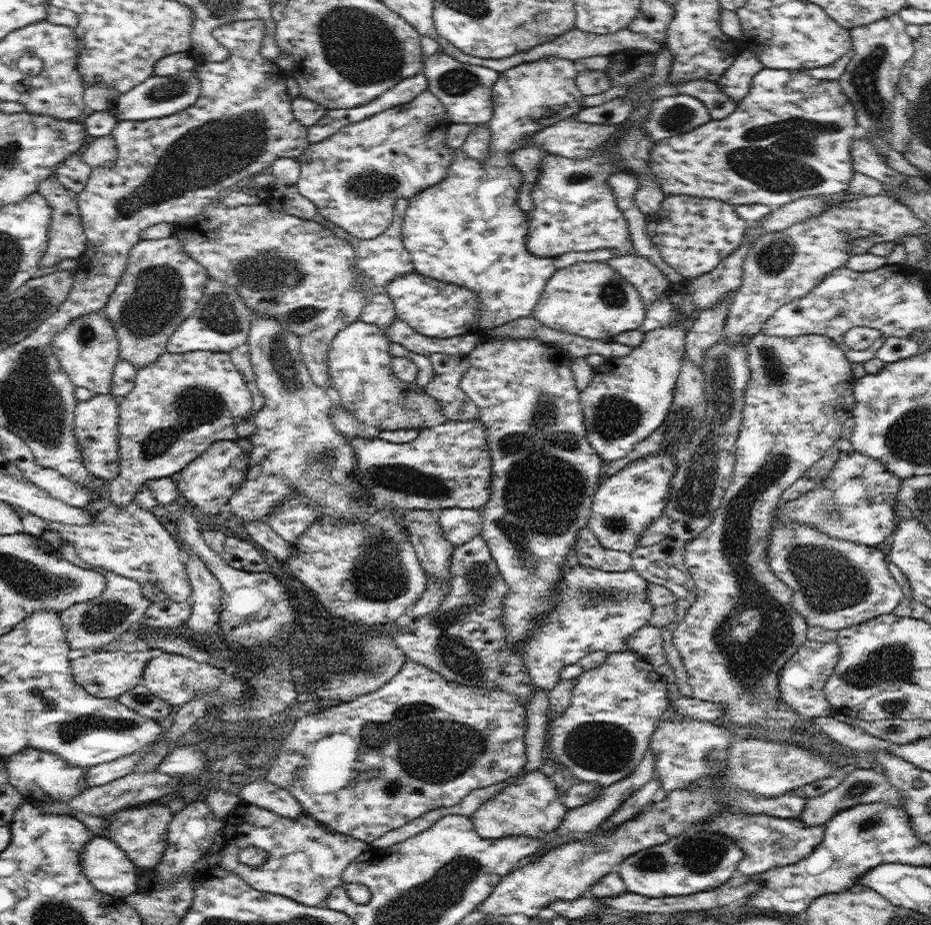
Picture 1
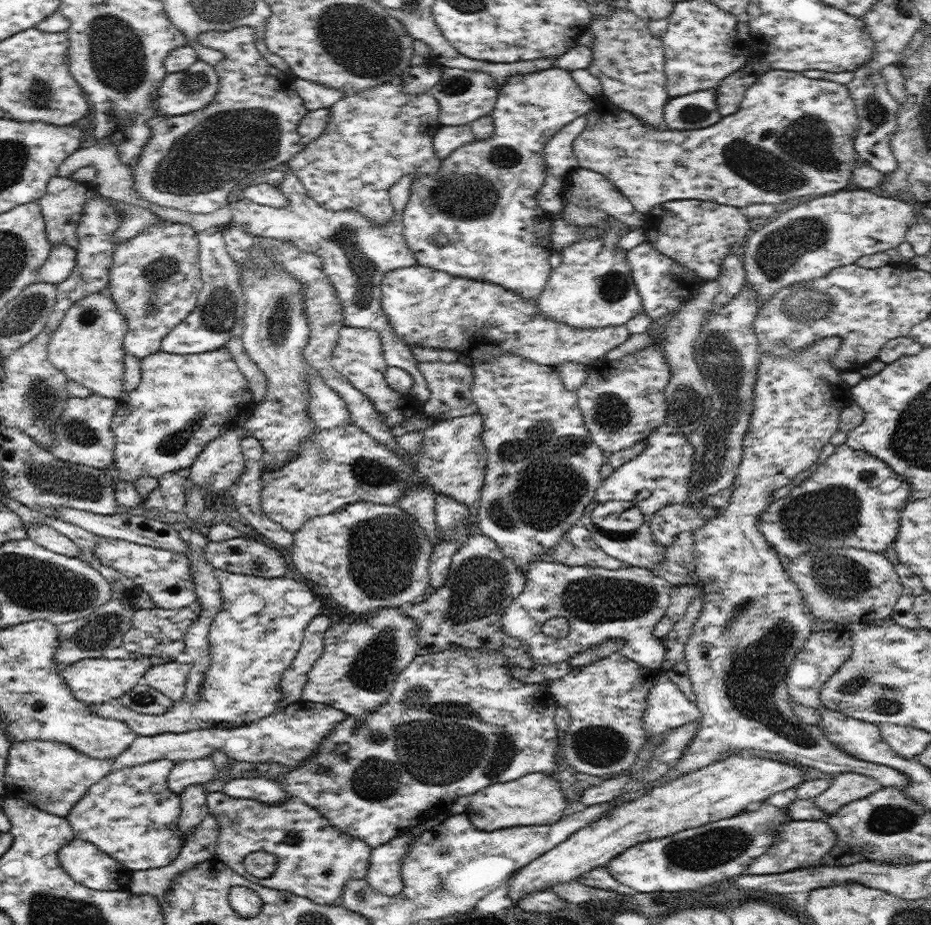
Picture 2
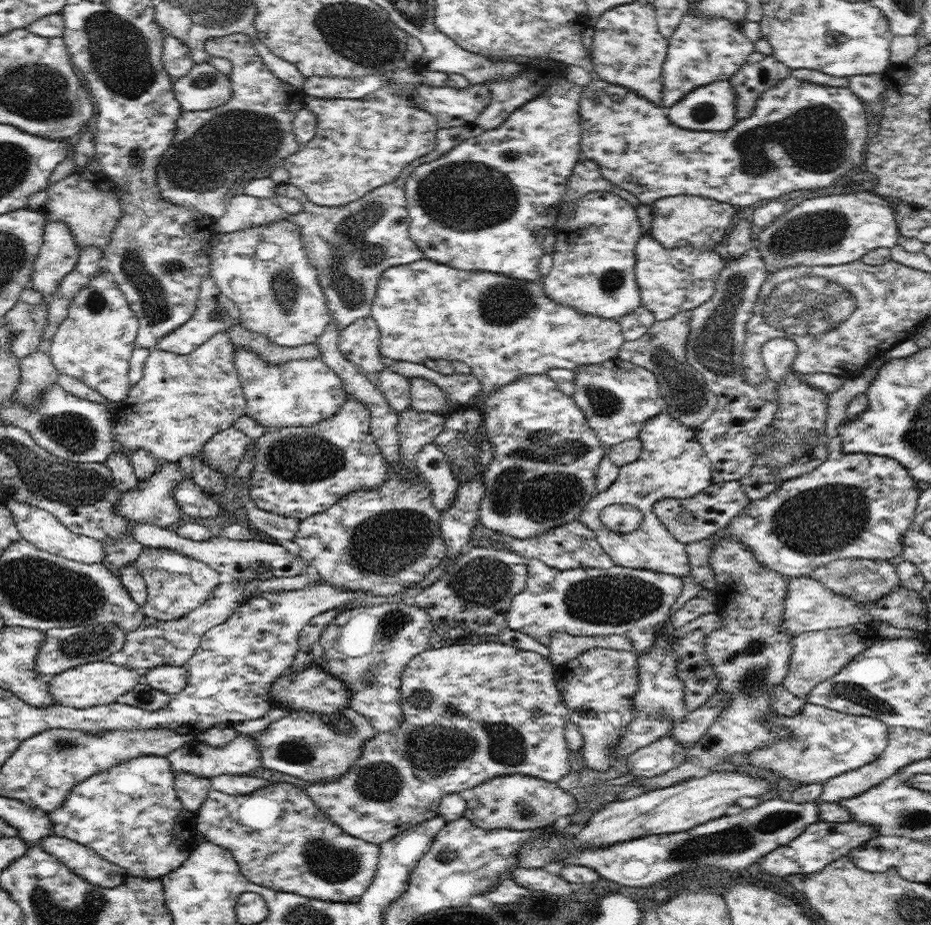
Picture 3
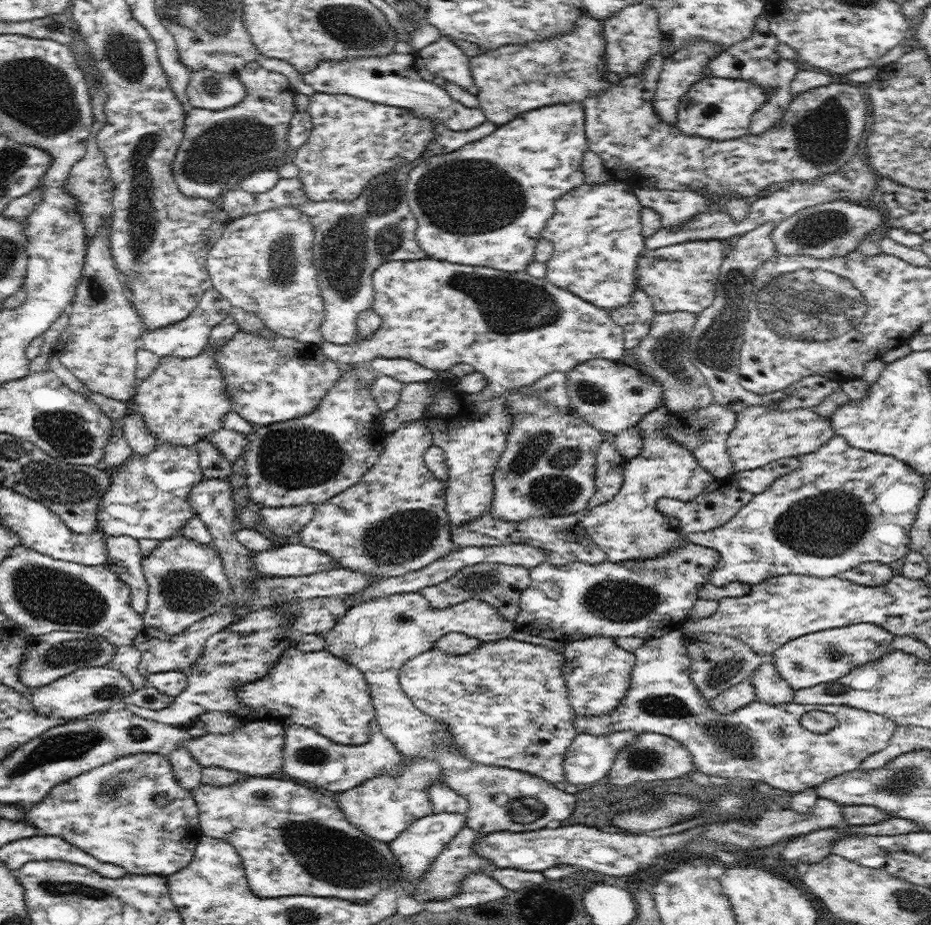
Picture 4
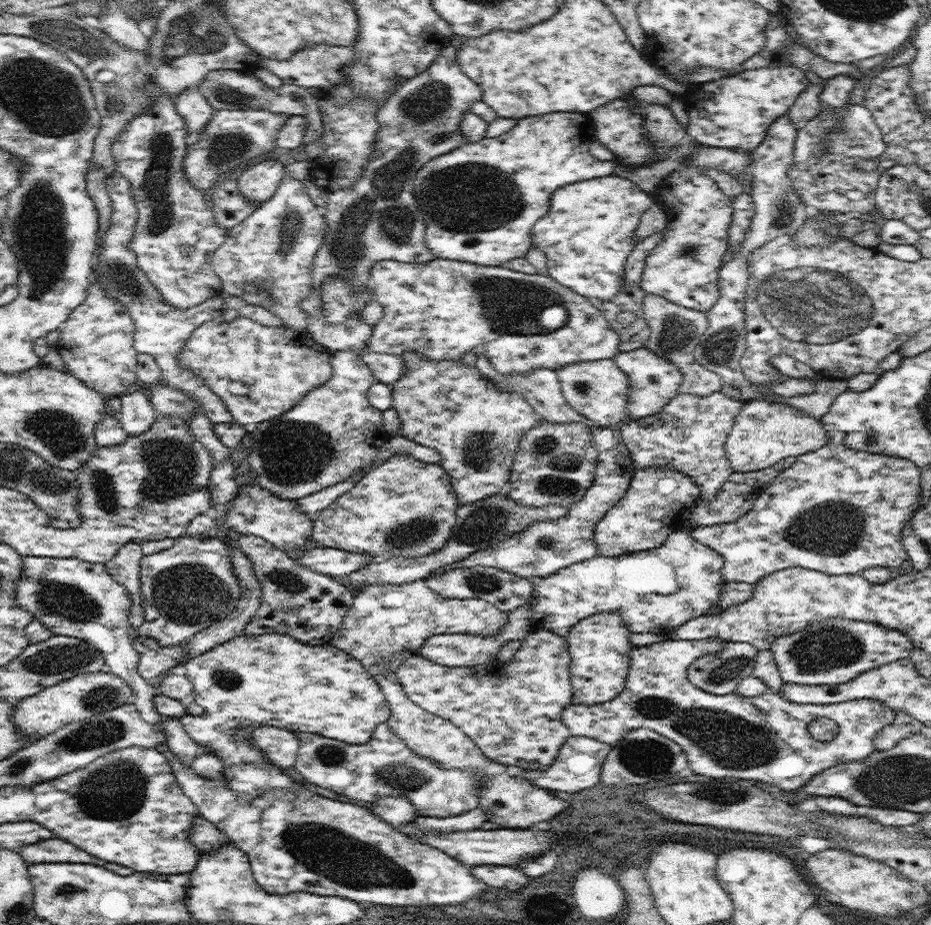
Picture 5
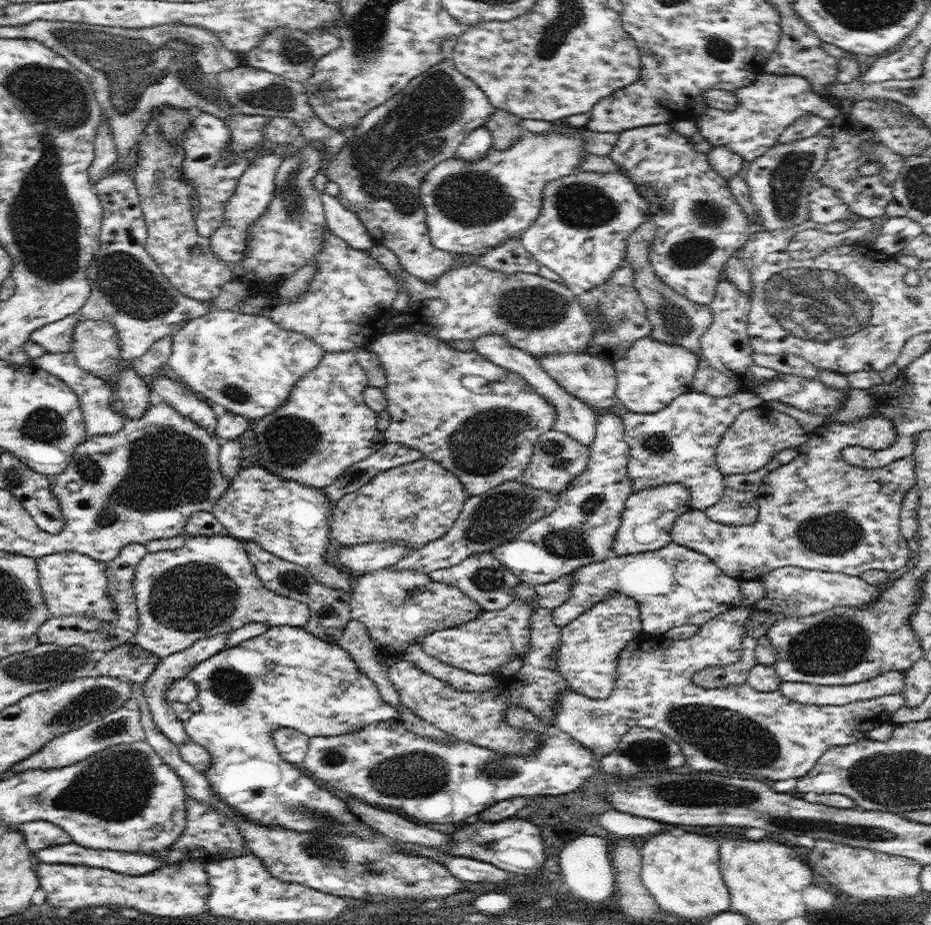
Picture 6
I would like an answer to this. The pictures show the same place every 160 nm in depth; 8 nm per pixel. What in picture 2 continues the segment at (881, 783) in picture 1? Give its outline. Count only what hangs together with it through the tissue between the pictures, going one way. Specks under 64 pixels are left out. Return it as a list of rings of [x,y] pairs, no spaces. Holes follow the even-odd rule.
[[[854,772],[841,773],[834,777],[830,786],[817,796],[814,801],[819,809],[829,816],[849,802],[860,800],[878,792],[882,786],[873,777],[864,776]]]

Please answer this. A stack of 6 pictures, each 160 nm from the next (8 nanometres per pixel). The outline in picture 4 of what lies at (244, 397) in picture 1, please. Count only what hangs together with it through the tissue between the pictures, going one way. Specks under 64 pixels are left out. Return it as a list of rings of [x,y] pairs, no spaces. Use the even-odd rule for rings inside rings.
[[[226,315],[212,328],[208,344],[198,356],[161,358],[154,373],[135,388],[132,400],[158,442],[192,447],[197,440],[209,438],[222,426],[224,415],[232,408],[232,403],[226,392],[224,375],[214,360],[214,353],[240,330],[233,316]]]

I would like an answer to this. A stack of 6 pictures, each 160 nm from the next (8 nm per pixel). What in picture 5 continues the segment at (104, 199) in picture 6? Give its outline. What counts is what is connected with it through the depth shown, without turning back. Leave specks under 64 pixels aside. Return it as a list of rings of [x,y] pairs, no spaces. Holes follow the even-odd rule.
[[[114,172],[108,176],[105,183],[111,198],[111,217],[110,226],[106,229],[106,236],[102,240],[102,252],[94,261],[94,268],[98,273],[98,284],[110,299],[114,299],[126,307],[126,311],[135,324],[133,345],[136,352],[146,353],[155,358],[155,362],[164,374],[165,382],[195,398],[195,401],[201,406],[201,411],[214,424],[234,423],[233,416],[223,400],[214,394],[198,375],[180,367],[177,361],[177,354],[190,338],[192,331],[213,318],[222,317],[226,310],[226,301],[220,294],[198,306],[186,308],[186,310],[176,310],[174,306],[166,304],[166,300],[162,300],[156,285],[151,283],[151,280],[146,278],[146,274],[138,268],[136,254],[130,250],[130,241],[132,241],[139,217],[130,181],[125,176]]]

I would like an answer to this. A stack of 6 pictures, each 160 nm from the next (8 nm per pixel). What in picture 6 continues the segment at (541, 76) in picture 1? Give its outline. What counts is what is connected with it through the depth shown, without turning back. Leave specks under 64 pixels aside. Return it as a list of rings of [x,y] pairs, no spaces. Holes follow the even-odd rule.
[[[563,119],[553,132],[526,132],[508,150],[492,147],[489,153],[476,162],[466,162],[458,156],[437,164],[422,179],[421,201],[427,214],[426,222],[430,242],[438,250],[450,252],[455,256],[480,256],[491,248],[506,244],[512,238],[521,240],[522,234],[530,223],[539,215],[542,191],[548,182],[580,173],[585,144],[579,133],[584,126],[570,126]]]

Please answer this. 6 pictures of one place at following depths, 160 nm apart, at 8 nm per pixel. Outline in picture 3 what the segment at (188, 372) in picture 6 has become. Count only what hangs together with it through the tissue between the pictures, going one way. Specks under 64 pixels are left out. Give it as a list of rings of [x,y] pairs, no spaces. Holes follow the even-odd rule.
[[[246,347],[235,349],[234,365],[245,396],[245,414],[264,427],[314,426],[330,418],[348,396],[343,382],[320,357],[287,360],[282,364],[268,364],[266,361],[261,354]]]

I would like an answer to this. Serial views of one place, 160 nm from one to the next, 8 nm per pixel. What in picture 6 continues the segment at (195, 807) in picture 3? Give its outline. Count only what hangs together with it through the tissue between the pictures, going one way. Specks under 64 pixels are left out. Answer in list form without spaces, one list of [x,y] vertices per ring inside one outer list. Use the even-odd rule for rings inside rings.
[[[221,632],[220,634],[209,636],[208,638],[200,638],[196,640],[190,648],[160,658],[154,672],[151,672],[149,679],[142,685],[143,695],[149,706],[150,713],[152,713],[152,719],[156,727],[178,747],[184,746],[186,742],[190,742],[191,740],[185,732],[184,723],[180,721],[178,716],[173,712],[173,706],[167,699],[168,689],[175,680],[185,678],[199,662],[208,660],[211,656],[214,656],[214,654],[218,654],[222,649],[227,648],[228,635],[229,632]]]

